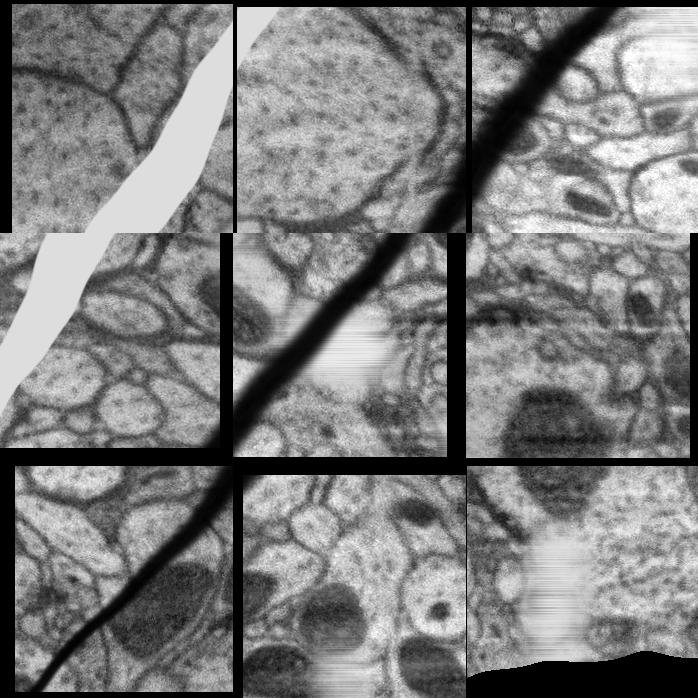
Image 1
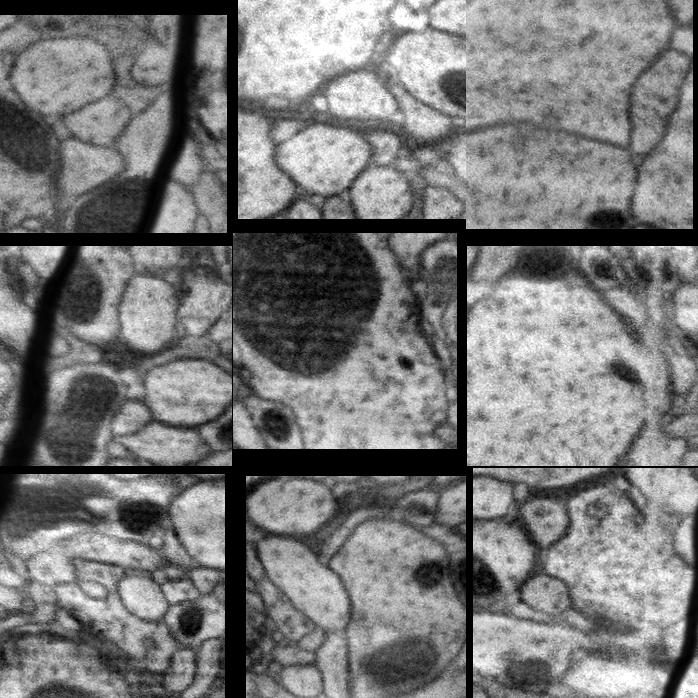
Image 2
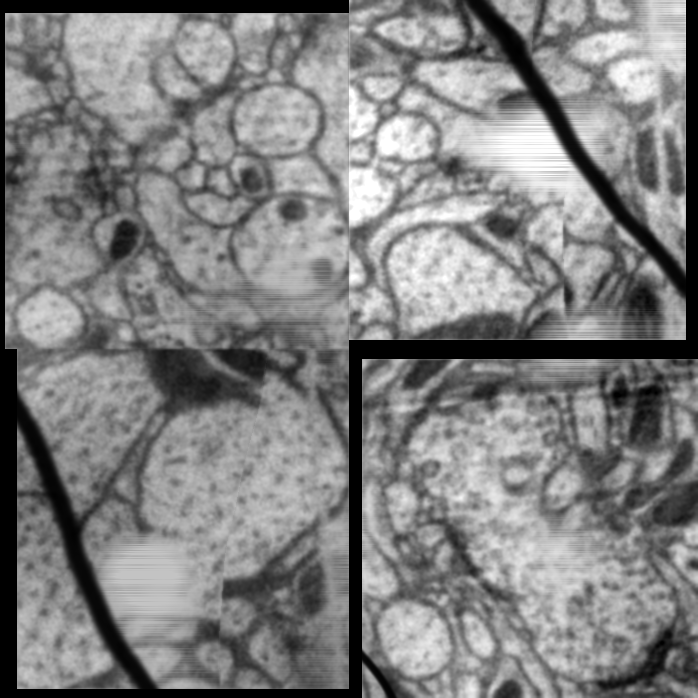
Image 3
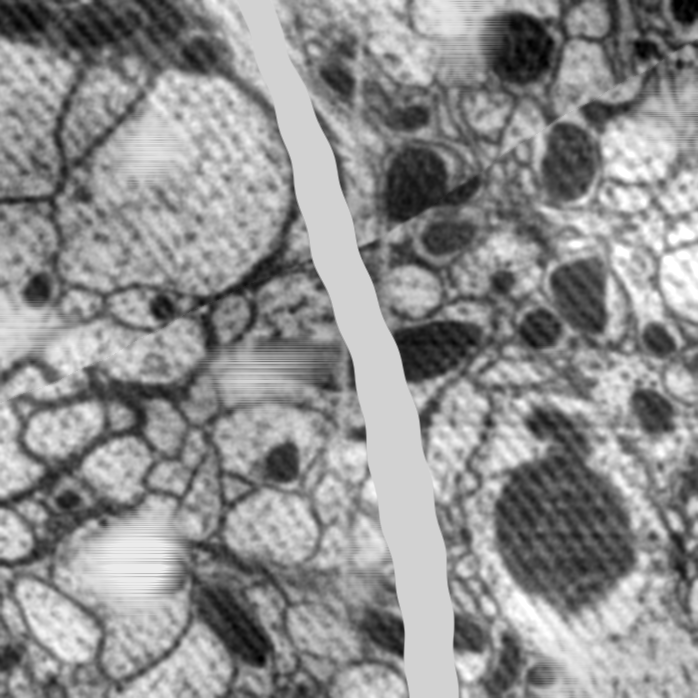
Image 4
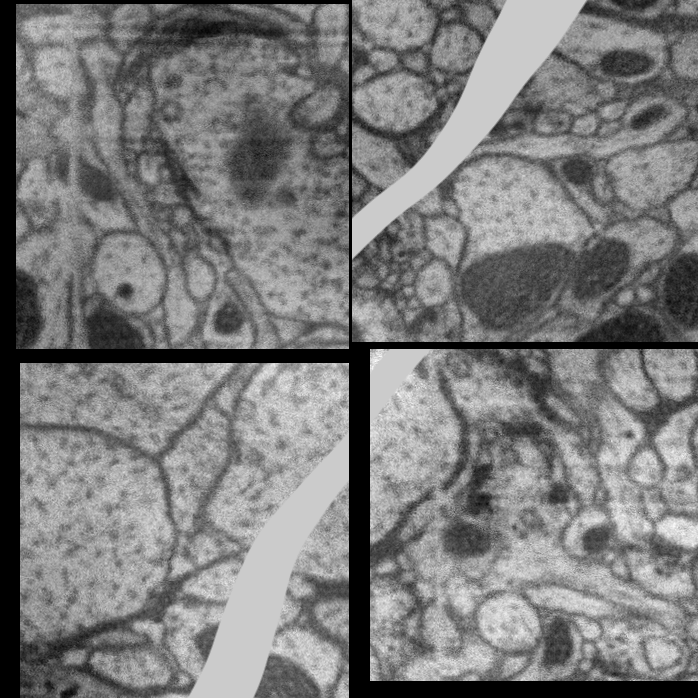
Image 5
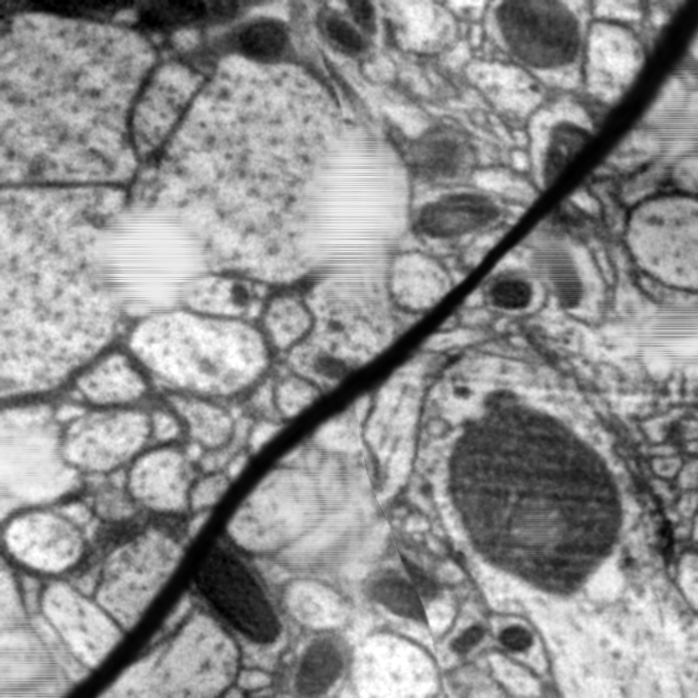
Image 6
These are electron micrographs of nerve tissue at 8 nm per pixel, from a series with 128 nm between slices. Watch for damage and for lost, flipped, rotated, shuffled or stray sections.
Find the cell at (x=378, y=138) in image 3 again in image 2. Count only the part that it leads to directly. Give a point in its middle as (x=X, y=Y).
(x=382, y=196)

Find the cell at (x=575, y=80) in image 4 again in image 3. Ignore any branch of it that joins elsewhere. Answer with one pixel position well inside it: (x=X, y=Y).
(x=207, y=47)

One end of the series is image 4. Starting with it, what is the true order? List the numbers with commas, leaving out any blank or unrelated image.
4, 6, 2, 1, 5, 3

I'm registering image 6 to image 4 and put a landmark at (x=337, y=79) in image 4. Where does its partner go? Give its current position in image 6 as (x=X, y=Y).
(x=358, y=46)

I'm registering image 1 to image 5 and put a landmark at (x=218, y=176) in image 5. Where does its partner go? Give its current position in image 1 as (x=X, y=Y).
(x=524, y=471)

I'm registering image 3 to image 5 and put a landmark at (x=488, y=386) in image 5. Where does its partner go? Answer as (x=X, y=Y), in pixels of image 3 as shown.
(x=14, y=82)

